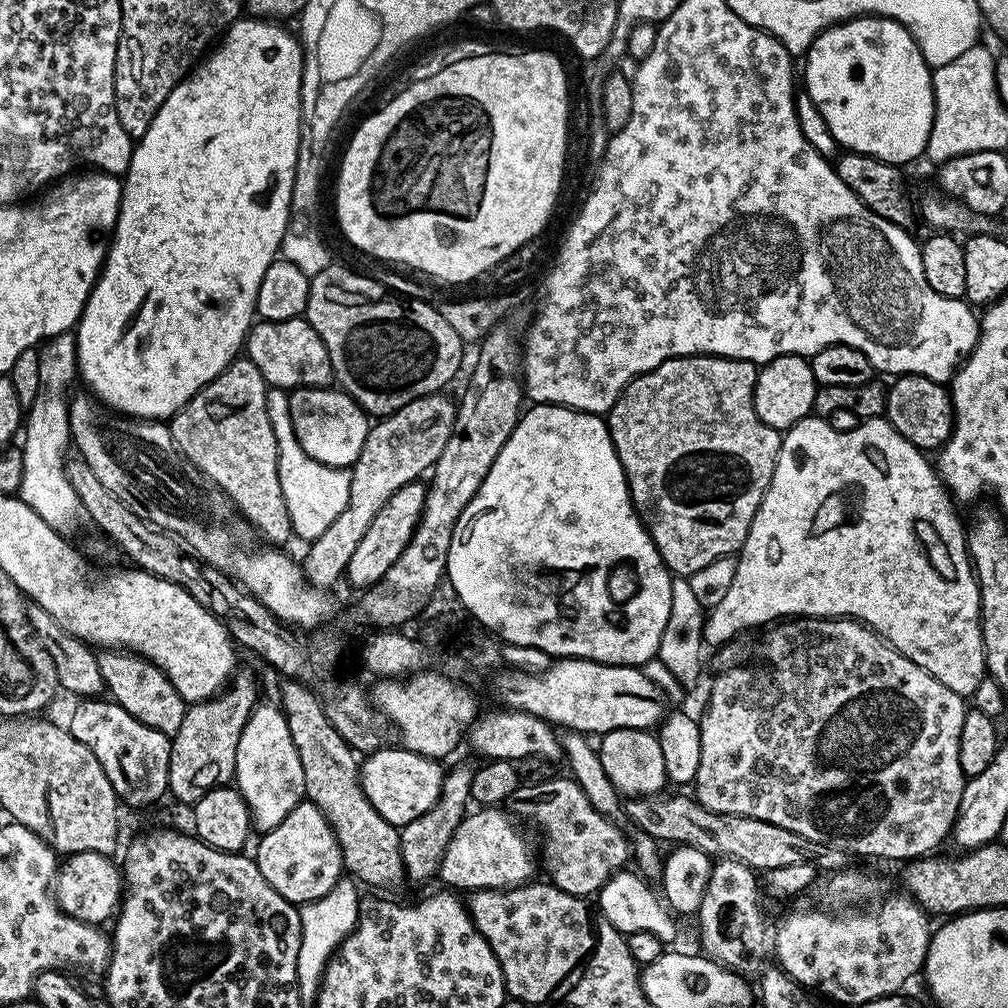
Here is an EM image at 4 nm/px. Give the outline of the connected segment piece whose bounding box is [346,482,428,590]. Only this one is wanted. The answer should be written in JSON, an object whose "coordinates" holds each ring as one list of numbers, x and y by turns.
{"coordinates":[[413,482,402,486,402,490,398,490,390,498,390,502,386,502,386,506,378,510,374,522,370,522,370,530,366,530,366,535,362,538,362,542,358,542,358,547,354,549,354,554,348,563,346,580,349,580,354,587,360,588,359,590,371,589,384,579,386,570,390,570,390,566,398,562,398,554,406,550,418,526,427,494,428,489,423,483]]}

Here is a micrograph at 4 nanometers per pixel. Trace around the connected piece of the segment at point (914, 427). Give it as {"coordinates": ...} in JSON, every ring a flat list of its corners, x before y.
{"coordinates":[[897,376,887,385,886,418,910,441,921,450,938,450,948,441,952,433,952,398,945,385,934,382,925,376]]}

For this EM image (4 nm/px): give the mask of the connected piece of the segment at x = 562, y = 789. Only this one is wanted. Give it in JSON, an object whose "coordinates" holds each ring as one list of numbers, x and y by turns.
{"coordinates":[[560,774,553,775,551,780,547,780,546,782,538,782,537,784,521,784,518,790,514,790,514,794,510,794,508,800,506,801,506,808,509,813,513,817,519,818,521,821,529,820,530,823,533,824,534,827,540,831,540,836,544,839,544,864,542,860,542,868,548,871,547,879,551,881,551,883,556,884,562,890,566,890,566,894,574,894,575,896,583,896,585,898,592,898,599,893,600,887,607,882,610,877,615,872,621,871,625,867,624,864,629,863,630,860,630,840,626,835,624,836,624,832,620,829,621,825,617,823,617,821,608,819,607,816,603,816,594,808,592,803,590,802,590,798,586,798,586,790,582,790,582,786,578,781,569,778,567,775,560,776]]}

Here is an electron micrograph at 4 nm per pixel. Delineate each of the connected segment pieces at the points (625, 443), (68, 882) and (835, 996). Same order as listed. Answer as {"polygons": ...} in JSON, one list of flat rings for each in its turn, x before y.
{"polygons":[[[676,356,659,364,654,370,635,376,626,387,624,393,617,398,614,406,606,413,608,433,614,442,614,450,624,467,624,477,628,479,628,494,632,497,632,507,636,509,641,524,648,532,648,537,656,543,658,554,668,571,677,577,689,578,696,571,702,570,720,558,736,556,746,542,746,534,754,522,754,514,770,486,770,478,774,478,774,466,778,458,781,429,772,428,762,418,758,418,756,409,756,374,757,365,748,360,732,360,729,356]],[[74,852,59,865,54,881,54,899,63,912,84,924,103,925,117,915,122,899,122,872,112,856,97,852]],[[845,870,843,872,834,872,827,877,828,880,824,885,821,883,815,889,816,897,813,898,812,904,800,904,793,912,788,912,780,920,780,925,776,928,776,937,771,937,770,944,774,949,776,947,775,963,786,974,790,974,790,978,794,978,794,982,798,982,801,988,811,990,817,997,825,996,828,1000,833,1000,836,1004,856,1004,863,1006,866,1002,877,1000,883,996,895,996,901,991,900,988,912,975,919,973,924,966,924,958,928,953,928,944,932,940,933,929,928,928,929,913,925,912,913,897,900,892,888,892,888,888,876,876,871,876,868,872,852,872,853,870]]]}

